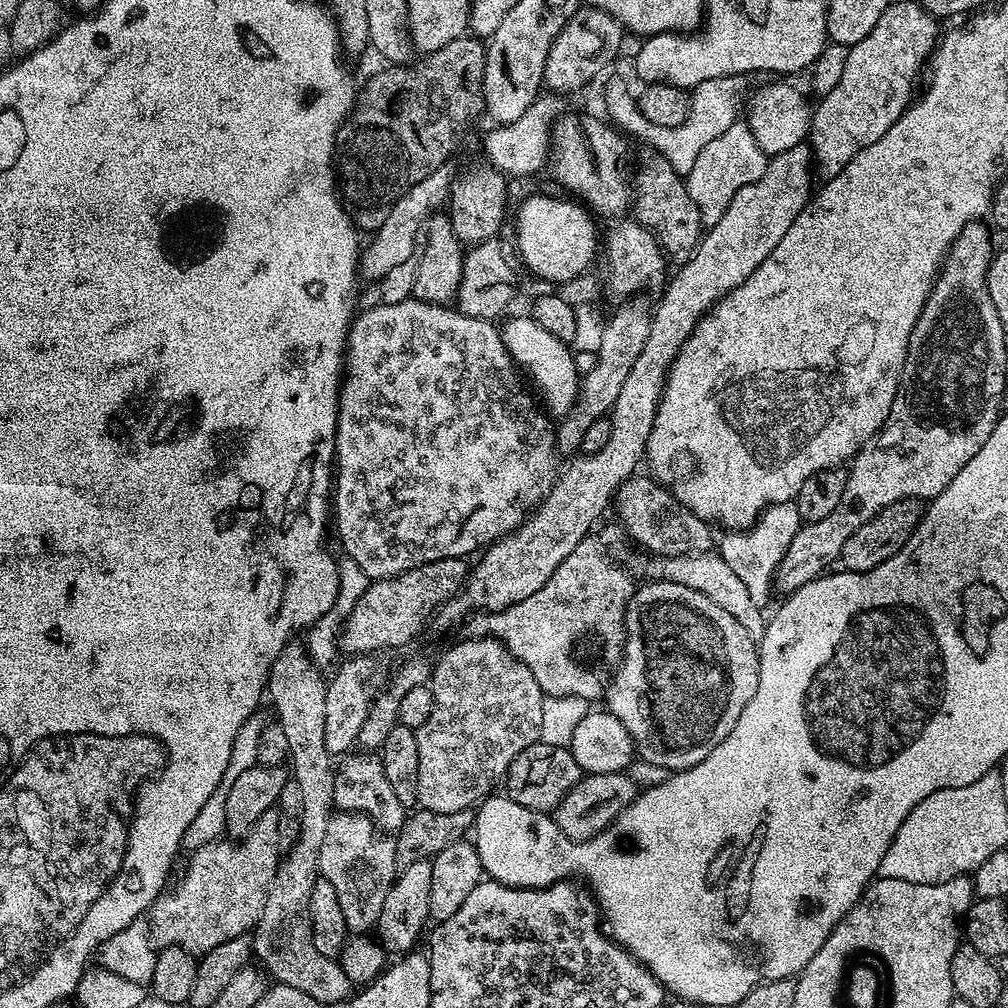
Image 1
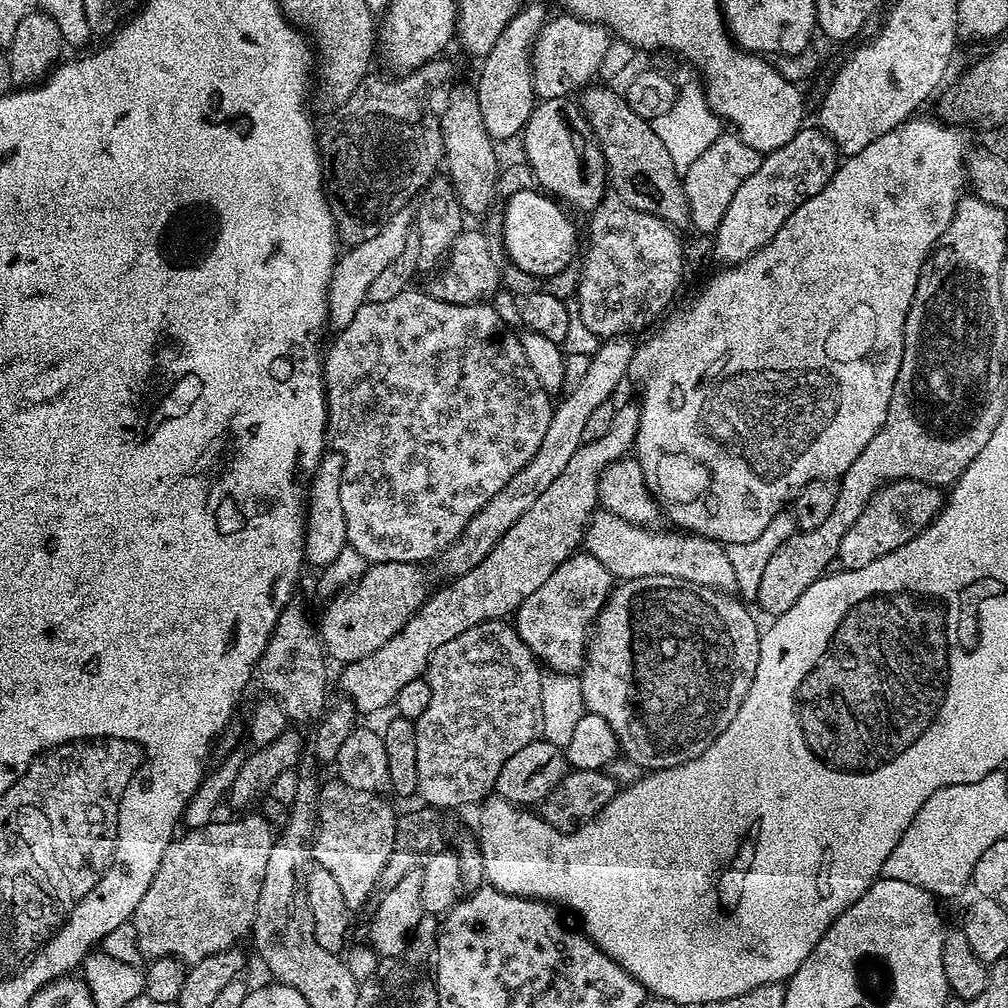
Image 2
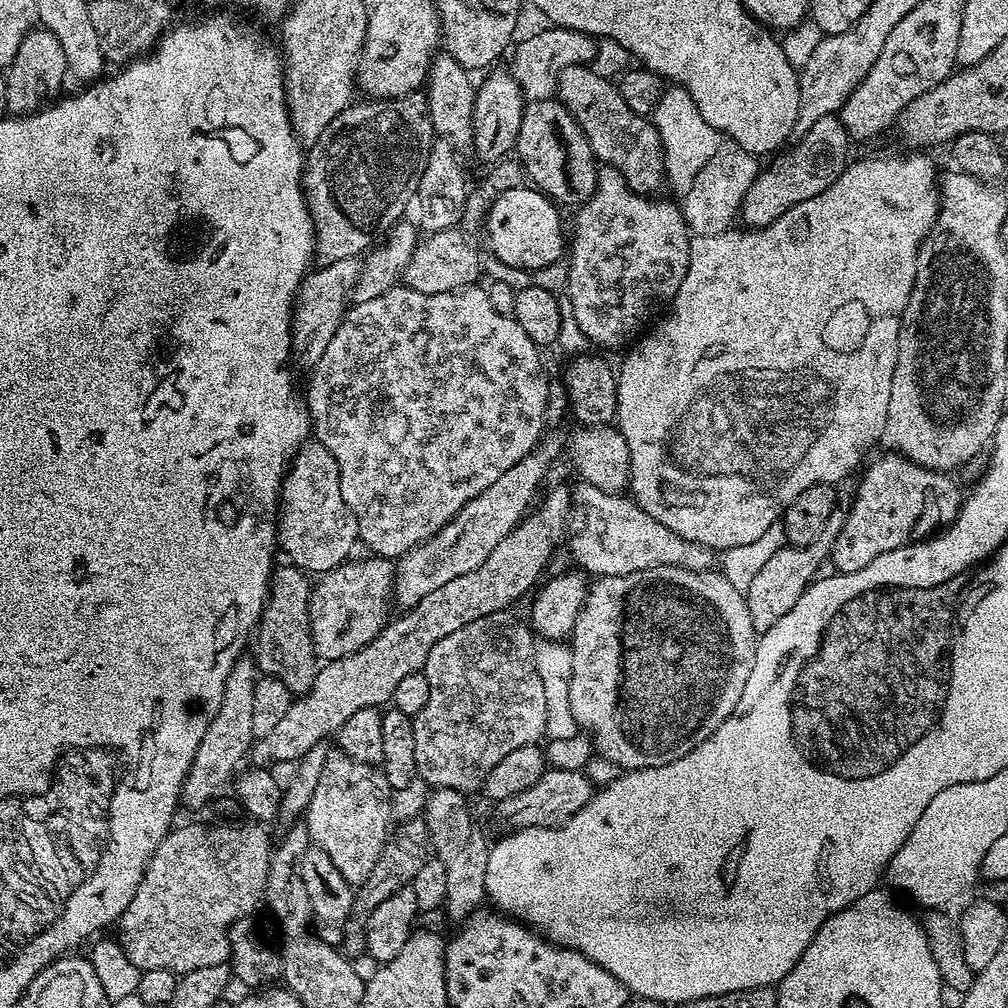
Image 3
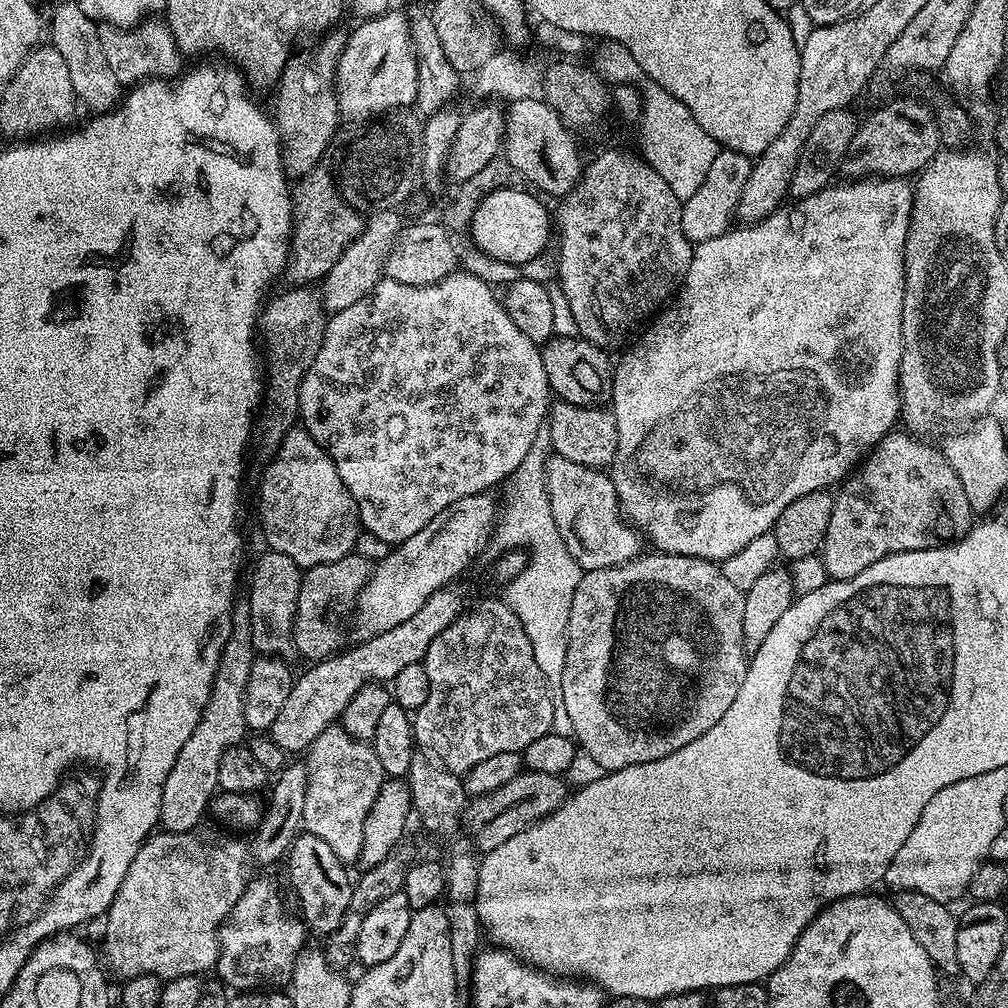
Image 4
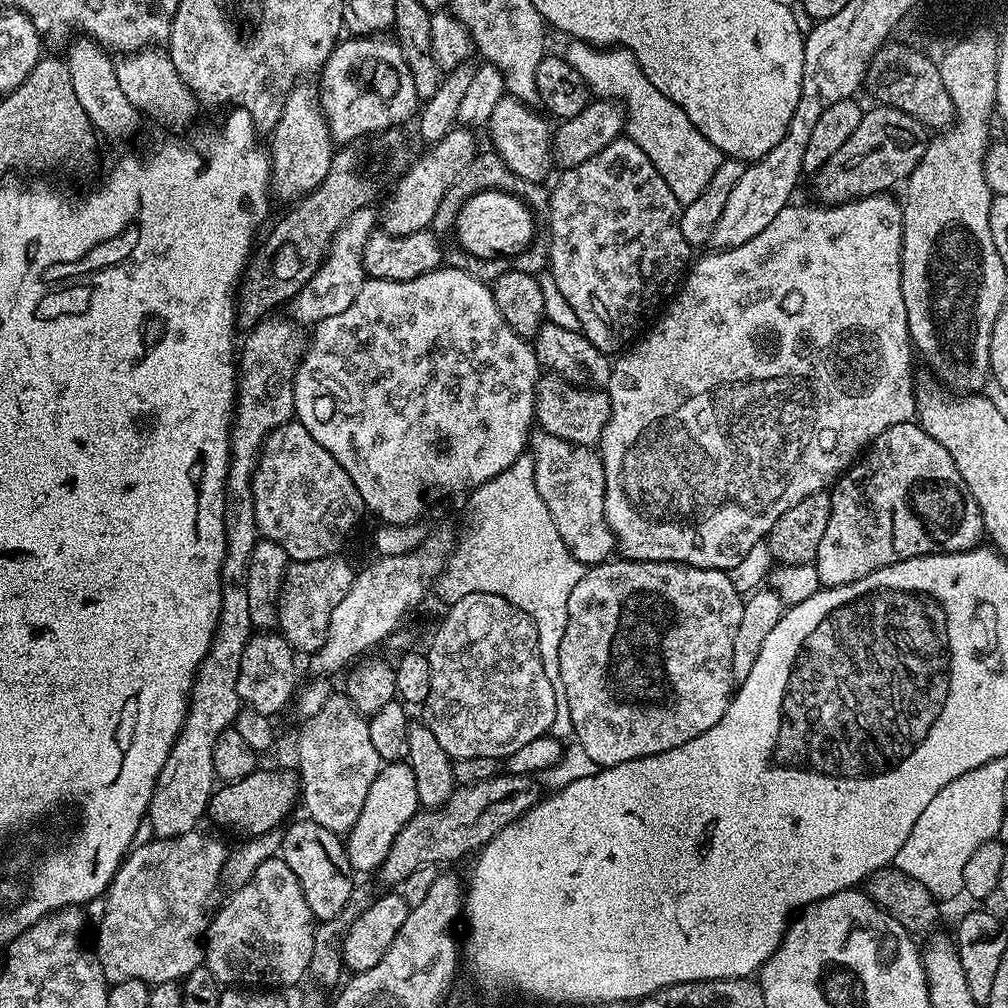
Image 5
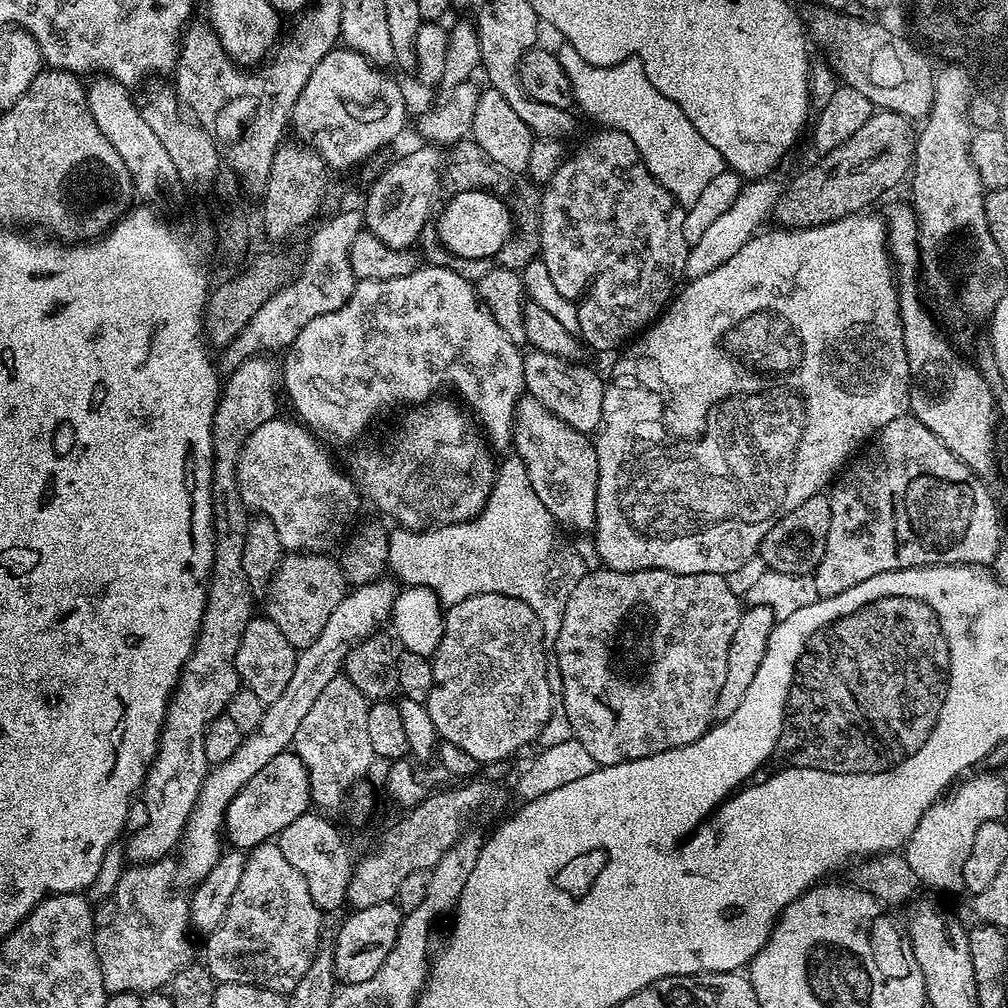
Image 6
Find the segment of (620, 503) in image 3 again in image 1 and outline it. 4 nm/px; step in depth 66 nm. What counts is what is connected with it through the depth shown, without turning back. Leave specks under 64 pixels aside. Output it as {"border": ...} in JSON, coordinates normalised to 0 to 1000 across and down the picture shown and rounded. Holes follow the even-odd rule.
{"border":[[[709,547],[686,548],[684,552],[647,550],[642,554],[644,556],[639,560],[639,567],[643,570],[640,572],[644,576],[660,575],[677,581],[685,581],[685,585],[692,585],[696,589],[700,589],[704,593],[704,597],[708,597],[708,601],[720,605],[720,609],[724,609],[724,613],[728,613],[732,617],[739,631],[750,637],[757,633],[760,611],[754,608],[757,607],[755,600],[744,594],[744,588],[740,586],[740,580],[734,576],[732,569],[728,569],[728,565],[724,565],[724,562],[720,562],[718,555]]]}

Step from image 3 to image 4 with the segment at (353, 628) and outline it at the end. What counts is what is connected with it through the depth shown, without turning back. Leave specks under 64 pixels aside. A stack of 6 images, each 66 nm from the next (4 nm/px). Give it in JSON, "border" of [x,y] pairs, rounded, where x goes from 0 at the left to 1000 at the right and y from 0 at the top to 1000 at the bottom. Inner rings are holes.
{"border":[[[348,550],[337,557],[325,558],[305,564],[298,573],[296,589],[296,605],[290,626],[290,639],[293,646],[299,647],[306,657],[324,655],[338,646],[337,631],[333,622],[341,610],[350,606],[357,586],[363,581],[365,572],[369,570],[371,560],[361,552]]]}

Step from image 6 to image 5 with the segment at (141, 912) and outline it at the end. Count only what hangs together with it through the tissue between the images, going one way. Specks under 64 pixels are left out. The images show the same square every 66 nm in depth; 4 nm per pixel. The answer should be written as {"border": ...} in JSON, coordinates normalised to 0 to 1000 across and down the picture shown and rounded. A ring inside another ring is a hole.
{"border":[[[191,823],[185,828],[153,831],[151,835],[137,837],[120,854],[103,891],[105,907],[99,915],[95,937],[93,933],[102,969],[109,978],[125,973],[141,973],[149,978],[167,973],[174,975],[201,957],[208,895],[215,879],[219,878],[218,865],[226,843],[218,834],[197,825]]]}

